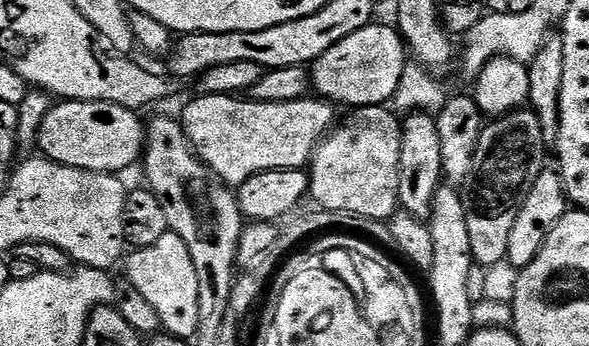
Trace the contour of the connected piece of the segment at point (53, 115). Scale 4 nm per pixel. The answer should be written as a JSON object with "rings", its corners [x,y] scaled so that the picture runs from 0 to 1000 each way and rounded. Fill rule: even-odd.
{"rings":[[[105,289],[92,301],[83,329],[73,344],[73,355],[63,382],[61,428],[68,434],[83,462],[127,483],[146,488],[156,500],[190,500],[194,506],[211,503],[211,488],[219,488],[226,474],[241,462],[246,436],[248,364],[231,324],[212,315],[187,292],[114,292]]]}

